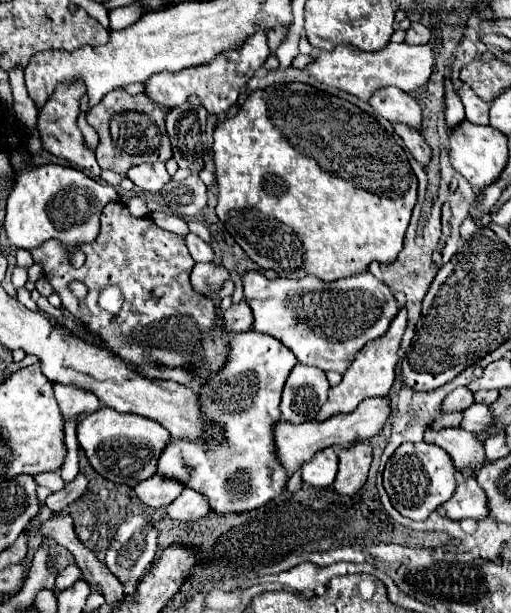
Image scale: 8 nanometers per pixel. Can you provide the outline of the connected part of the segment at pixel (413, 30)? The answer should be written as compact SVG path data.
M413 22L413 24L411 24L411 28L407 30L407 36L405 36L405 44L427 44L431 38L431 35L431 31L423 26L421 22Z

